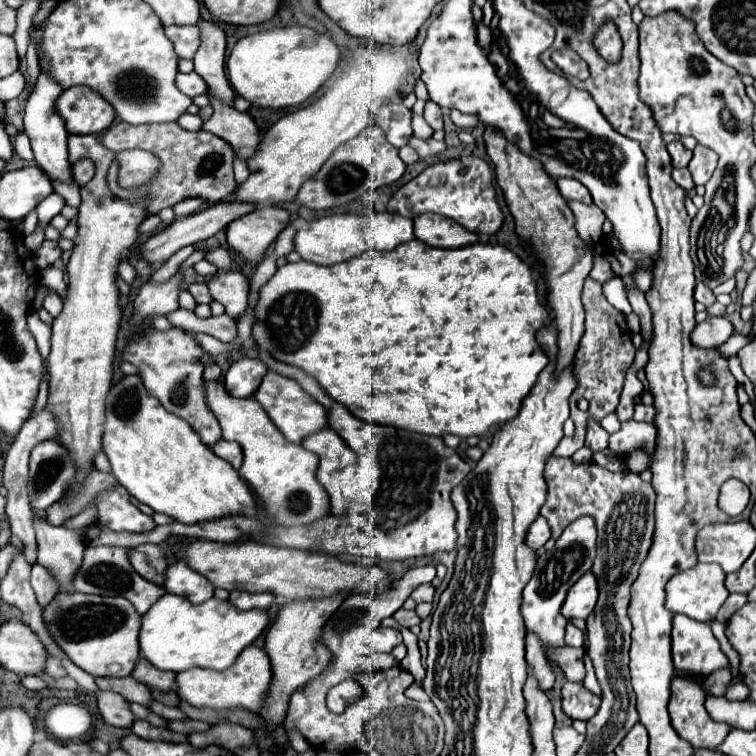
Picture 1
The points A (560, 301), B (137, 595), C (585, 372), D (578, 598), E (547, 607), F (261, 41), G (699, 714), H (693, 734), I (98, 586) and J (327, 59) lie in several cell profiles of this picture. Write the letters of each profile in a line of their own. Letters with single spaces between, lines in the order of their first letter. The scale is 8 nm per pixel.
A
B I
C
D
E
F J
G H

